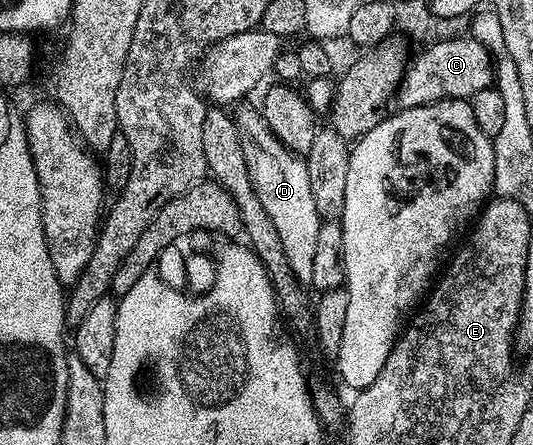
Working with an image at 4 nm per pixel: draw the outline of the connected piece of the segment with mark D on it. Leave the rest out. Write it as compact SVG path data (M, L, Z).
M260 113L245 114L239 118L239 131L243 139L242 152L247 161L246 168L255 196L259 198L267 216L275 224L275 231L279 234L279 241L291 272L301 284L312 283L311 259L315 254L315 240L323 218L317 213L311 196L311 176L307 176L305 158L281 143L269 130Z

